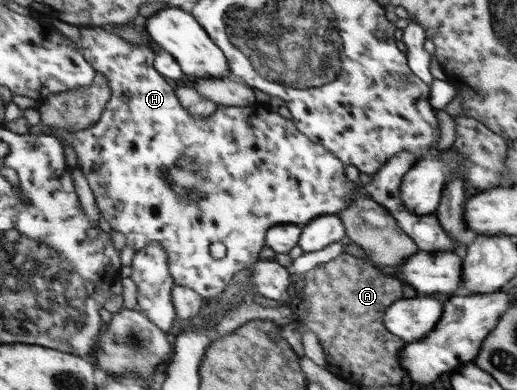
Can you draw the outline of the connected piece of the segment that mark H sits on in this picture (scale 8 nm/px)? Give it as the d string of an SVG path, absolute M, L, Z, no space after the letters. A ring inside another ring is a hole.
M82 27L82 46L81 51L86 56L88 61L92 63L94 67L105 74L113 86L113 97L109 101L108 109L105 110L105 114L101 117L95 126L76 131L75 133L62 133L62 136L67 140L69 146L73 146L79 154L79 168L83 169L83 172L87 174L89 182L98 198L99 206L101 207L102 214L105 219L112 225L112 228L123 232L127 235L129 240L129 246L134 249L141 250L153 242L159 242L165 246L165 250L169 252L169 262L172 263L173 276L176 278L177 285L189 286L196 292L199 292L201 296L204 296L209 302L214 297L215 299L224 293L228 289L229 283L235 278L237 272L251 268L253 264L259 262L261 259L261 250L268 245L268 232L275 226L285 224L299 224L306 226L311 224L316 218L324 217L325 215L337 215L344 212L349 205L353 205L353 197L357 196L357 189L361 190L361 193L369 195L372 199L381 203L389 211L391 211L397 222L404 229L411 238L417 238L417 246L419 250L443 250L443 252L455 252L455 242L447 236L447 232L441 228L439 220L433 218L433 216L417 216L417 214L411 214L409 208L401 204L399 200L399 187L401 187L401 181L403 181L403 175L418 161L417 155L411 153L411 151L401 151L393 156L392 160L389 160L388 164L385 164L384 168L381 168L380 172L375 173L372 176L372 180L369 183L362 184L358 182L349 182L347 180L347 166L338 155L329 150L329 147L323 146L321 143L313 142L313 139L309 138L308 135L301 132L300 127L294 121L294 117L285 118L285 114L277 113L277 110L262 110L261 106L256 104L247 106L227 106L219 105L217 112L209 117L201 117L201 115L193 115L189 111L188 107L181 102L175 88L169 84L169 80L164 74L161 74L160 70L156 67L157 51L152 50L148 46L135 45L129 42L124 35L120 35L116 31L110 31L103 27ZM215 242L222 242L227 246L226 257L219 259L215 258L211 254L211 246Z

